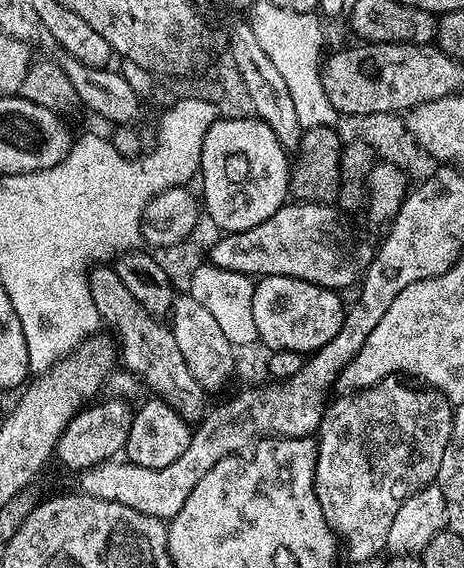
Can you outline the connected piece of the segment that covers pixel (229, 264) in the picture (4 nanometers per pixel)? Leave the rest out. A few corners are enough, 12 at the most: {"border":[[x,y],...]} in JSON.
{"border":[[286,202],[208,262],[341,293],[363,275],[346,216]]}

